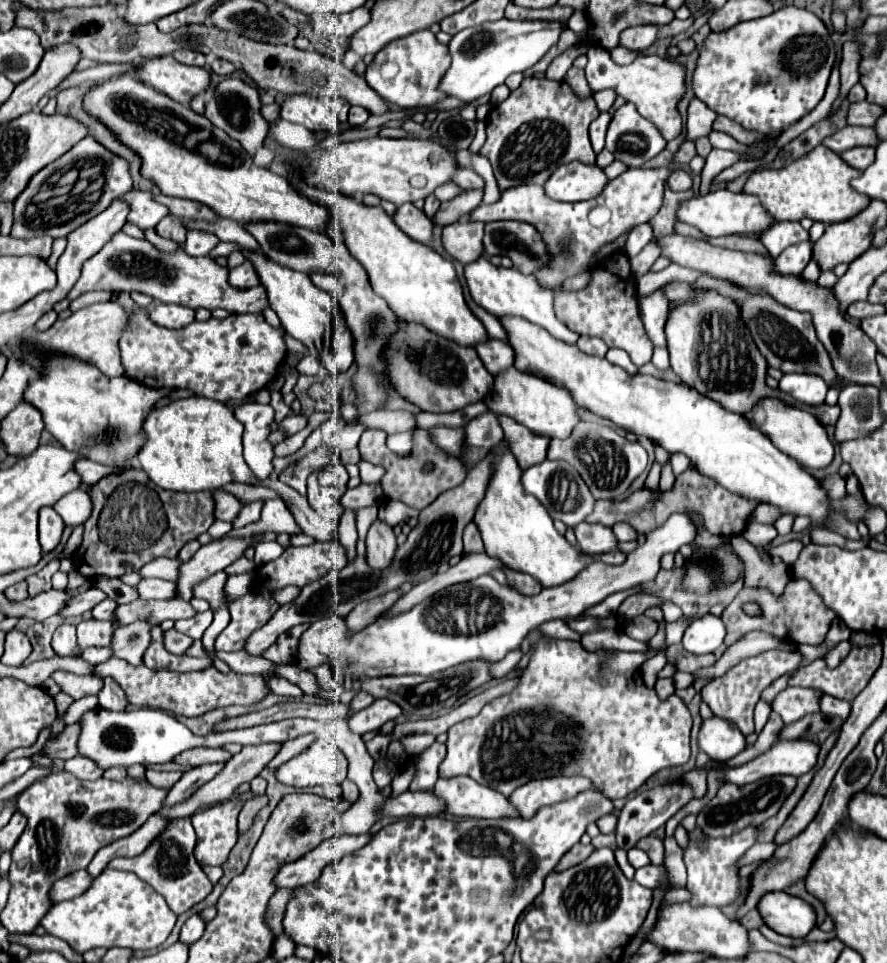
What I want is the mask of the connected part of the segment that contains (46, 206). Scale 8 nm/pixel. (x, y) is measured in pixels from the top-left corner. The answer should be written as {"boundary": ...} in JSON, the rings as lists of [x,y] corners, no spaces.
{"boundary":[[[85,136],[59,160],[47,164],[47,168],[41,168],[35,176],[31,176],[31,184],[27,184],[27,188],[15,198],[13,228],[9,236],[63,238],[103,212],[117,196],[129,192],[131,184],[129,162],[107,150],[93,136]]]}

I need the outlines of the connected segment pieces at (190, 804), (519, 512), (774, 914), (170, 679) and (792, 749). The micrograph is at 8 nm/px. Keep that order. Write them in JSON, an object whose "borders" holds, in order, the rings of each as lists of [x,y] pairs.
{"borders":[[[[271,742],[271,744],[257,744],[257,746],[243,746],[243,750],[239,752],[239,754],[235,754],[229,762],[227,762],[227,766],[223,768],[223,772],[219,772],[219,776],[215,776],[213,780],[209,780],[207,784],[203,784],[203,786],[199,786],[189,798],[185,798],[185,800],[181,800],[179,804],[173,804],[173,806],[161,806],[161,810],[157,812],[157,814],[161,814],[163,818],[185,818],[185,816],[191,816],[193,812],[197,812],[199,808],[205,808],[205,806],[211,806],[211,804],[215,804],[215,802],[219,802],[219,800],[227,800],[241,784],[247,784],[247,782],[251,782],[263,768],[265,768],[265,764],[279,752],[279,744],[275,742]]],[[[511,452],[499,454],[499,464],[493,478],[495,480],[491,480],[487,494],[473,518],[481,532],[485,552],[491,558],[501,560],[511,570],[533,576],[543,588],[559,586],[567,580],[573,580],[583,568],[587,568],[587,564],[597,560],[597,556],[587,556],[571,546],[565,536],[555,530],[547,510],[539,506],[533,496],[527,496],[523,492],[521,468]]],[[[769,892],[759,902],[761,916],[769,928],[789,938],[805,938],[817,926],[815,908],[787,892]]],[[[111,658],[93,666],[93,674],[99,678],[113,676],[127,694],[127,702],[133,706],[149,706],[169,710],[183,716],[199,716],[207,710],[229,706],[229,704],[253,704],[259,702],[269,690],[263,684],[263,674],[221,674],[215,666],[209,666],[199,672],[167,672],[167,670],[149,670],[145,666],[131,666],[119,658]]],[[[805,738],[789,740],[789,742],[781,740],[773,744],[765,754],[759,754],[747,764],[727,770],[725,778],[727,782],[743,786],[767,776],[777,776],[777,774],[803,776],[817,764],[817,758],[819,758],[817,742],[805,740]]]]}

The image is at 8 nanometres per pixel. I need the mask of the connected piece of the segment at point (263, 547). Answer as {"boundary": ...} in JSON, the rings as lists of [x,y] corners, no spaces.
{"boundary":[[[277,540],[275,542],[259,542],[259,544],[255,544],[255,564],[263,566],[265,562],[271,562],[271,560],[279,558],[279,554],[283,550],[285,548]]]}

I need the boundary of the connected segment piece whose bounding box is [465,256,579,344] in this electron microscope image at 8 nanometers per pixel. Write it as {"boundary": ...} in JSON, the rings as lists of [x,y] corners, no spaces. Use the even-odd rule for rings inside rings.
{"boundary":[[[485,256],[473,264],[465,266],[465,278],[471,290],[473,300],[485,308],[489,314],[503,318],[503,316],[519,316],[525,318],[533,324],[539,324],[541,328],[545,328],[549,334],[553,334],[559,340],[565,340],[567,344],[575,344],[579,340],[579,334],[571,332],[561,320],[557,320],[555,312],[553,312],[553,298],[555,298],[555,290],[543,288],[535,276],[523,276],[519,270],[515,268],[499,268],[493,266]]]}

